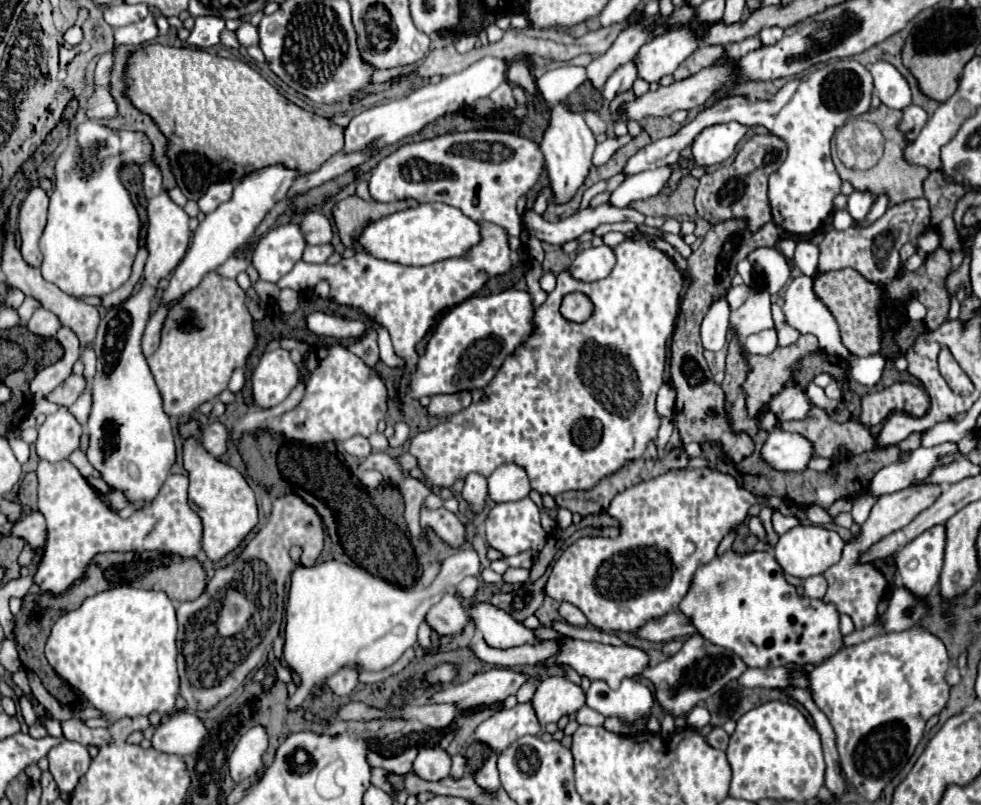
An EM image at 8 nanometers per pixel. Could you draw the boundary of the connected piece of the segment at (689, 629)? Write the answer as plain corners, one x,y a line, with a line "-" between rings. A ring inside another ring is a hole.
676,611
666,613
664,617
646,621
640,629
632,631
632,635
636,635
638,639
646,639
646,641
670,641
680,635
692,635
692,633
694,633
694,627
688,625
686,617

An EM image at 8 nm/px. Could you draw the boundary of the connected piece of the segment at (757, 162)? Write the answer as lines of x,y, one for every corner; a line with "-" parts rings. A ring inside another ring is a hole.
770,133
754,135
740,149
740,153
734,159
734,165
724,165
700,177
700,185
696,189
696,213
702,219
710,221
712,225
718,225
720,221
730,221
730,219
744,219
746,225
762,229
768,221
772,221
766,183
768,183
768,177
784,163
786,153
788,153
788,147
780,137

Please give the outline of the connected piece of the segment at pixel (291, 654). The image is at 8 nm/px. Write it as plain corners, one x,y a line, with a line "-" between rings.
458,549
450,557
444,559
442,569
438,577
432,581
430,587
414,585
410,589
402,589
394,583
388,583
380,577
370,575
362,567
352,567
340,561
324,561
312,567
296,565
292,571
292,585
290,585
290,599
286,609
286,637
284,637
284,659
302,677
302,685
298,685
296,693
290,697
288,707
296,709
302,705
310,689
322,681
334,675
344,665
360,665
366,671
382,671
390,665
394,665
406,649
410,649
416,643
416,633
420,623
424,621
428,609
442,599
444,593
452,591
464,577
478,575
480,563
474,549

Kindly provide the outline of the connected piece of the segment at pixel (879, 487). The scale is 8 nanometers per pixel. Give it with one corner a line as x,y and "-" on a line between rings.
942,443
932,449
918,447
916,451
912,451
908,461
904,461
904,463
896,461
896,463
880,469
880,473
876,473
868,485
868,495
880,497
886,493
902,491
902,489
910,487
914,481
924,479
934,467
948,465
956,459
960,459
960,455
958,455
954,443

